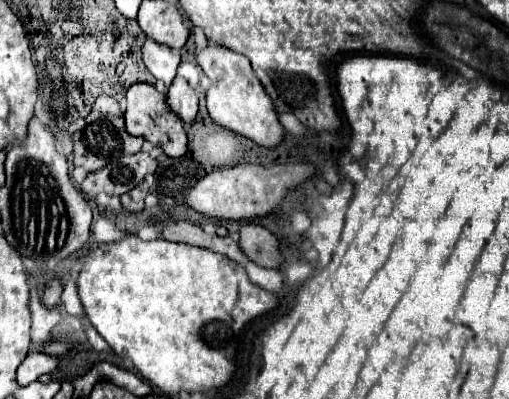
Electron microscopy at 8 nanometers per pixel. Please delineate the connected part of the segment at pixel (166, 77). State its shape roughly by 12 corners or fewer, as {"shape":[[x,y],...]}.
{"shape":[[147,39],[143,63],[169,87],[181,63],[179,53]]}

